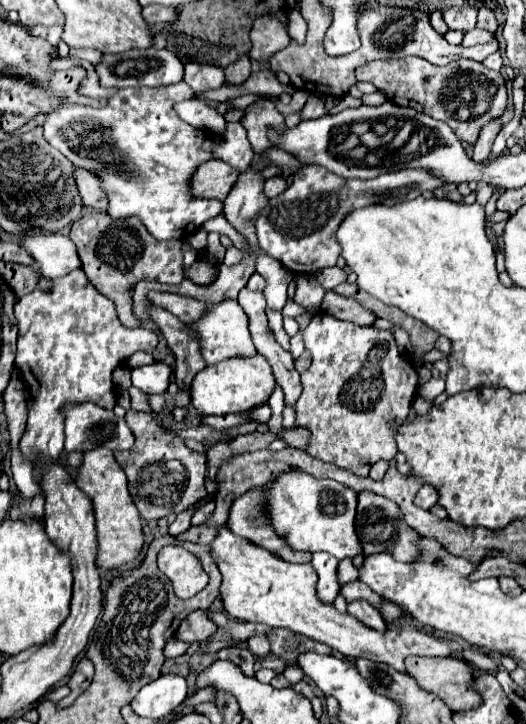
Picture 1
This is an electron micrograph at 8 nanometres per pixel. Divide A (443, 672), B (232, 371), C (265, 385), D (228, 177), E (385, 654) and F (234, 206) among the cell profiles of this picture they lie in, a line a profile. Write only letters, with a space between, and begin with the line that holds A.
A
B C
D
E
F

